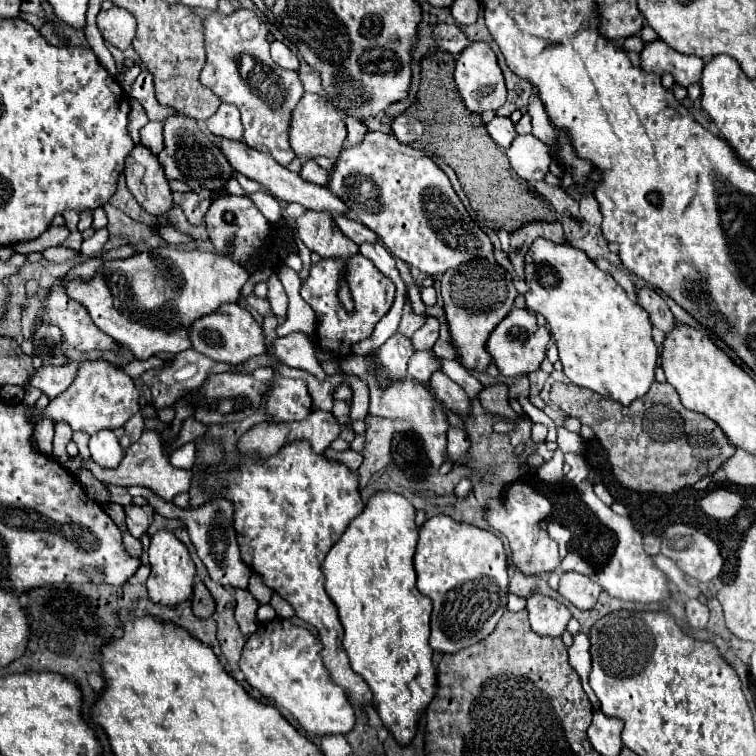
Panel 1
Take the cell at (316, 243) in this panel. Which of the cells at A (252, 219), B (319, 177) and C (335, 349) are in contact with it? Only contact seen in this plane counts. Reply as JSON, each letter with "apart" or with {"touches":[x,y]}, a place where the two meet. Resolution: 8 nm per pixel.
{"A":"apart","B":"apart","C":{"touches":[340,257]}}

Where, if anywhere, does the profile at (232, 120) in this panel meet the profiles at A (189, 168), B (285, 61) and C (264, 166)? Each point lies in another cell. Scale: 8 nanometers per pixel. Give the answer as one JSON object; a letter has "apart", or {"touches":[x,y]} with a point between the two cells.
{"A":{"touches":[209,130]},"B":"apart","C":{"touches":[229,138]}}

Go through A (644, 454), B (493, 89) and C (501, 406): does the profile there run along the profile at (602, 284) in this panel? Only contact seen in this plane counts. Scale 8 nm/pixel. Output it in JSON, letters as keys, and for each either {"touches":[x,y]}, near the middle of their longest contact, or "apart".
{"A":{"touches":[609,396]},"B":"apart","C":"apart"}

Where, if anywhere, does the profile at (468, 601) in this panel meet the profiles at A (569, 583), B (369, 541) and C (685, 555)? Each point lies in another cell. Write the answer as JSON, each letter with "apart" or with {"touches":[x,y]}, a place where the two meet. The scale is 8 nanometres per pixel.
{"A":"apart","B":{"touches":[422,592]},"C":"apart"}

